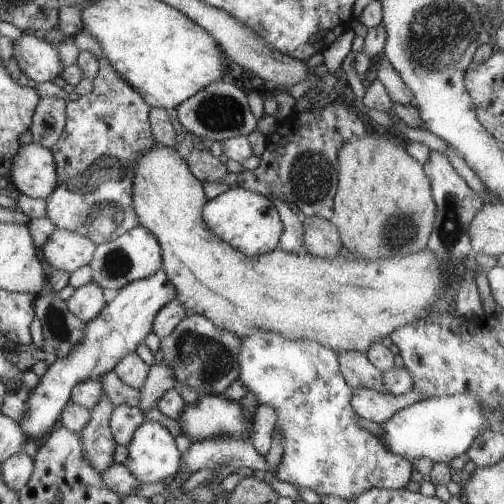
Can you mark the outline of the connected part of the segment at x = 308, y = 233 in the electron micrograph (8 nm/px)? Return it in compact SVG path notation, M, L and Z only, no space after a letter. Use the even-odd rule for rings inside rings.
M303 217L302 224L304 224L304 248L310 255L322 258L340 256L342 240L338 228L331 221L318 217Z

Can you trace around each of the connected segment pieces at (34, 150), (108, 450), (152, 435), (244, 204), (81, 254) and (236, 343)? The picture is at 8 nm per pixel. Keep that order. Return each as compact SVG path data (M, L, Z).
M34 142L21 146L12 160L11 182L21 195L46 199L58 186L56 162L48 148Z
M102 390L102 398L91 411L88 425L79 433L82 436L84 456L90 460L90 466L100 473L114 464L114 452L118 448L110 429L114 408L115 405Z
M156 421L142 422L128 448L128 458L124 465L143 484L156 484L164 482L169 476L178 477L182 452L178 450L174 436L162 423Z
M241 187L230 188L213 200L208 200L206 206L202 208L202 218L204 218L206 226L222 242L230 244L235 250L250 257L278 250L280 238L284 232L284 224L282 224L282 218L278 214L275 202L271 202L270 198L266 198L262 194Z
M55 228L41 248L52 269L71 274L91 263L97 245L86 236Z
M192 313L182 318L172 333L160 340L160 350L164 352L163 361L170 364L174 370L176 385L186 384L198 395L220 396L238 379L240 342L240 337L226 328L218 328L208 318Z

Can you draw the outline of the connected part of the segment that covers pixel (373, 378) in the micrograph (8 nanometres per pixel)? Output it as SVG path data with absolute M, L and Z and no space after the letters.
M340 351L338 362L340 362L342 376L350 388L363 387L388 394L388 388L384 386L384 372L375 368L365 353Z

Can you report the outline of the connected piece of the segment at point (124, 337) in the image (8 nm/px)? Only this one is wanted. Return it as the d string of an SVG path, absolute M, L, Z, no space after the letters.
M160 268L158 272L149 278L136 280L118 290L118 296L107 303L96 318L92 318L86 324L86 332L82 338L82 344L74 346L68 356L58 358L49 366L44 376L40 377L40 384L27 394L28 418L26 414L18 422L24 436L30 439L46 438L47 435L58 426L60 412L70 401L72 388L78 382L97 379L109 371L112 371L118 362L135 352L136 348L143 343L144 338L152 332L152 326L160 310L176 299L176 288L168 280L166 272Z

